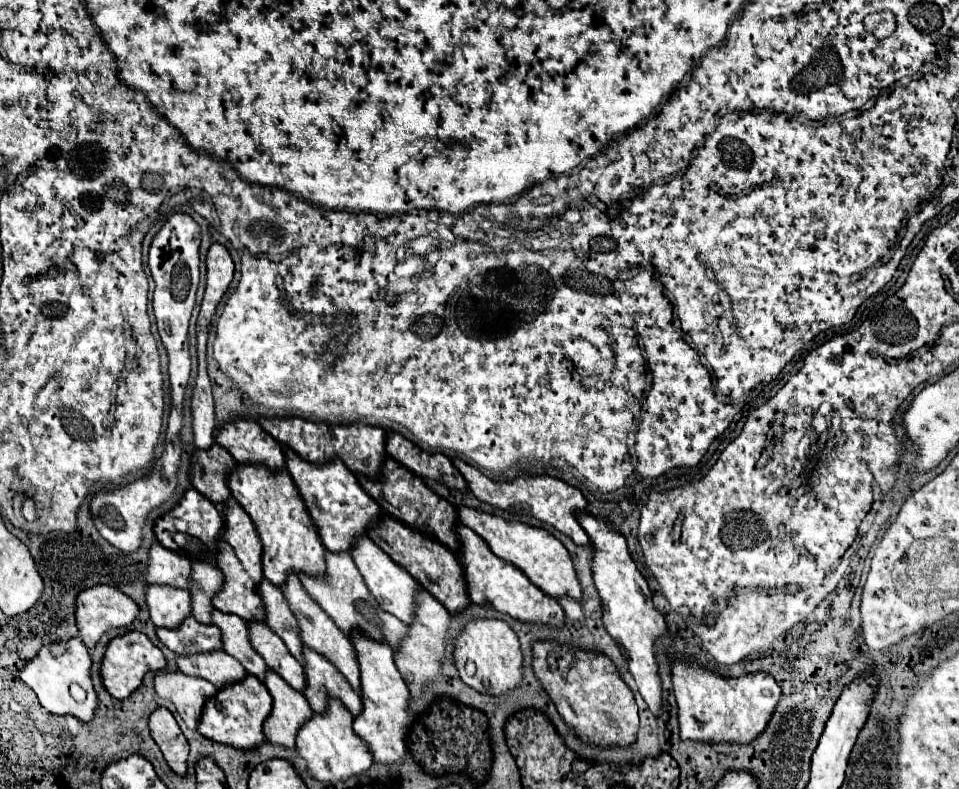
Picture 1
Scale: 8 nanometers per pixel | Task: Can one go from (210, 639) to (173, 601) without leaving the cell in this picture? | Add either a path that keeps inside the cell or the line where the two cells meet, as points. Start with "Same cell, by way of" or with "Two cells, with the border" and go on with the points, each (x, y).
Two cells, with the border (156, 627), (171, 629), (177, 628), (178, 626), (180, 626), (182, 620), (184, 620), (185, 617), (190, 617), (191, 615)

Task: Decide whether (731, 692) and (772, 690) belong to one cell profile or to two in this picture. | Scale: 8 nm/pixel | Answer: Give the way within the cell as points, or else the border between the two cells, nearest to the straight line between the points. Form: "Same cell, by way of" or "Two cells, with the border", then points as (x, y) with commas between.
Same cell, by way of (737, 695), (743, 685), (773, 688)

